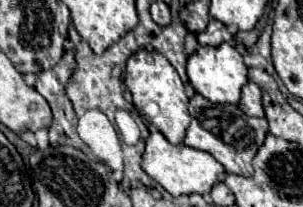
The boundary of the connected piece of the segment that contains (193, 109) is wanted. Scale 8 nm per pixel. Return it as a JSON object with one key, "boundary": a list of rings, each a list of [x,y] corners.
{"boundary":[[[194,94],[188,104],[190,110],[190,126],[184,136],[184,144],[190,148],[198,148],[210,152],[226,172],[252,176],[252,158],[258,148],[264,144],[268,136],[268,120],[266,118],[250,118],[234,104],[214,104],[200,94]]]}

